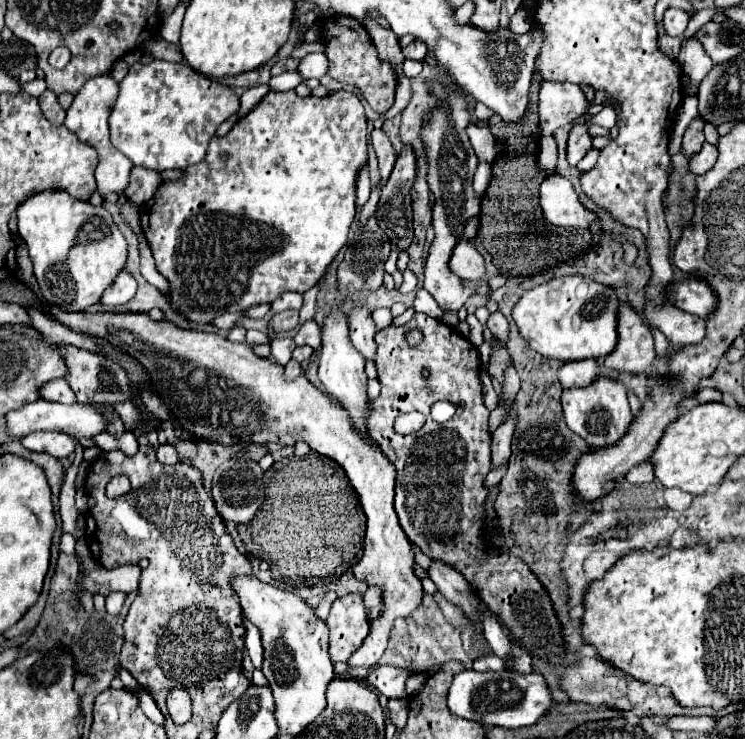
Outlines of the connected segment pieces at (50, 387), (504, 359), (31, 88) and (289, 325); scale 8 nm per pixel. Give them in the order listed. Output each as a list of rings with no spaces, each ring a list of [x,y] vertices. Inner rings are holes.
[[[51,380],[51,384],[43,384],[43,392],[39,392],[39,398],[59,402],[59,404],[77,402],[75,392],[69,388],[69,384],[65,380]]]
[[[490,346],[490,364],[488,372],[491,376],[497,378],[502,385],[504,383],[504,370],[511,362],[511,357],[505,348]]]
[[[37,78],[35,82],[27,82],[27,84],[21,82],[21,90],[27,92],[27,94],[33,94],[35,98],[39,98],[39,96],[47,90],[47,86],[45,86],[45,80],[39,80],[39,78]]]
[[[285,310],[285,312],[273,314],[273,318],[269,322],[269,328],[273,332],[287,332],[297,326],[299,326],[299,312],[297,310]]]

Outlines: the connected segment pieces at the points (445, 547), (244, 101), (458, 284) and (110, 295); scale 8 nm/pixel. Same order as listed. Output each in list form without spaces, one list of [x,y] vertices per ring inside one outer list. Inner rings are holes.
[[[415,312],[405,326],[379,330],[375,342],[375,366],[381,392],[371,400],[371,420],[367,420],[367,424],[371,426],[371,440],[383,448],[385,456],[395,464],[395,512],[403,532],[429,558],[443,560],[459,570],[515,642],[521,642],[541,658],[551,660],[557,654],[563,656],[561,624],[545,588],[535,574],[531,574],[527,564],[511,552],[489,552],[481,532],[483,502],[487,498],[483,480],[491,466],[491,438],[487,434],[489,410],[481,394],[477,348],[455,328],[419,312]],[[411,330],[423,334],[419,346],[407,344]],[[423,370],[429,370],[429,380],[423,380]],[[437,400],[461,402],[449,422],[439,424],[431,418],[431,404]],[[413,410],[427,416],[425,426],[409,436],[397,434],[393,430],[395,418]]]
[[[263,84],[263,86],[255,86],[255,88],[247,88],[243,94],[241,94],[241,108],[239,108],[239,114],[237,114],[237,122],[249,114],[255,104],[259,104],[259,100],[269,92],[269,88]]]
[[[453,90],[449,92],[447,98],[443,98],[443,102],[439,102],[423,120],[423,128],[421,128],[421,140],[425,146],[425,154],[427,154],[427,186],[435,196],[435,206],[433,206],[433,230],[435,230],[435,238],[431,242],[429,248],[429,256],[425,262],[425,280],[423,280],[423,288],[437,300],[437,304],[445,310],[445,312],[457,312],[465,300],[475,294],[475,288],[471,284],[465,284],[463,280],[459,280],[451,270],[449,270],[449,258],[451,252],[455,248],[455,244],[461,240],[463,230],[467,226],[467,222],[475,216],[479,216],[479,202],[481,198],[475,194],[473,190],[473,174],[475,168],[479,164],[475,150],[467,138],[465,128],[469,126],[471,114],[469,114],[469,104],[465,102],[465,98]],[[443,102],[449,104],[449,112],[443,108]]]
[[[121,270],[117,274],[117,278],[113,280],[113,284],[103,292],[101,302],[107,304],[107,306],[125,304],[125,302],[129,302],[135,296],[135,290],[137,290],[135,278],[131,274],[127,274],[125,270]]]

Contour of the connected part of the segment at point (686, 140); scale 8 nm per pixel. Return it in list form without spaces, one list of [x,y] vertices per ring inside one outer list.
[[[699,116],[687,126],[685,136],[683,136],[683,144],[681,144],[681,150],[683,150],[683,154],[685,154],[687,158],[699,154],[703,142],[705,142],[705,138],[703,138],[703,126],[705,126],[705,124],[703,124],[703,120],[701,120]]]

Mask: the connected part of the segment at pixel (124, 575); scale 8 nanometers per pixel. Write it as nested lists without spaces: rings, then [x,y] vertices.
[[[77,542],[77,552],[81,554],[81,562],[83,562],[83,570],[85,570],[85,580],[81,582],[81,588],[77,592],[79,596],[81,596],[83,588],[89,590],[91,594],[101,592],[103,596],[107,596],[115,590],[137,592],[139,578],[141,578],[139,564],[125,564],[125,566],[107,570],[95,562],[95,558],[91,556],[85,542]]]

